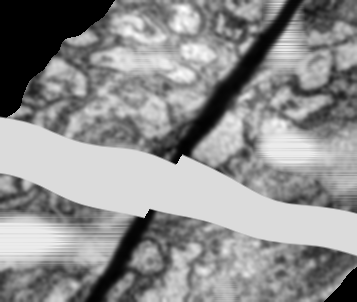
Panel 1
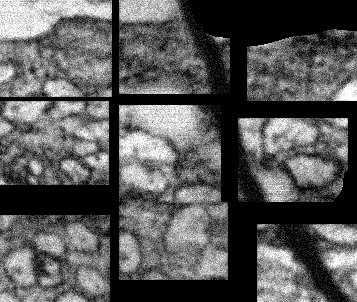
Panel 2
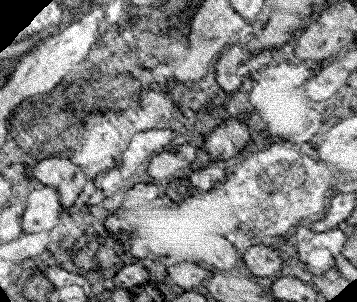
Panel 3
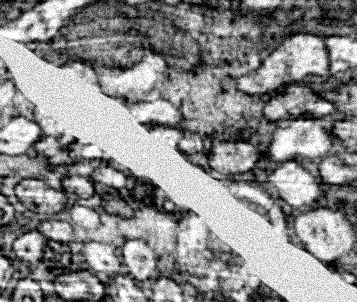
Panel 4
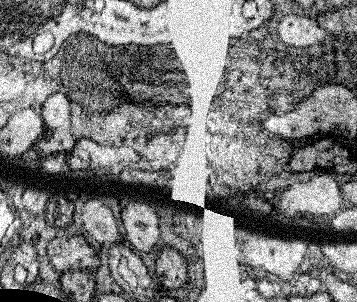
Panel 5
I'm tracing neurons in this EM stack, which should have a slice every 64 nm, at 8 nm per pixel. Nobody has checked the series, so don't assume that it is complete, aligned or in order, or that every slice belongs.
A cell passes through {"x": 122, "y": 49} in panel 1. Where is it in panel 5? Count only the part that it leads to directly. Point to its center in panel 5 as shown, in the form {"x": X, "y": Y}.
{"x": 172, "y": 271}

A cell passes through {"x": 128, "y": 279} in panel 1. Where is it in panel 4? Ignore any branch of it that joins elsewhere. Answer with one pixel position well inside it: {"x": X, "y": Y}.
{"x": 356, "y": 95}

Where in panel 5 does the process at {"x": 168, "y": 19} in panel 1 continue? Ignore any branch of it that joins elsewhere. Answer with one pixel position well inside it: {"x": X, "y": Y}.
{"x": 70, "y": 253}

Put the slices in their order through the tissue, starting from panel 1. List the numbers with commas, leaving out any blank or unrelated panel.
1, 2, 3, 4, 5

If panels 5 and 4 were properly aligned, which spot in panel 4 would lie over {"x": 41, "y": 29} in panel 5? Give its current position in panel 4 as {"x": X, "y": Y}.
{"x": 32, "y": 21}

